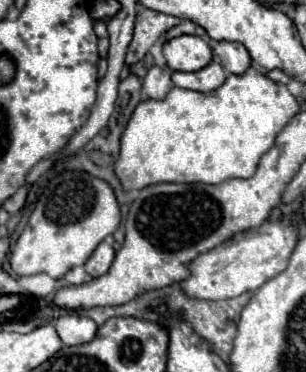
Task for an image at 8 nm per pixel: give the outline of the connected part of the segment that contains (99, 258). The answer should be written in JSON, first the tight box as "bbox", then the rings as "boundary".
{"bbox":[84,241,114,277],"boundary":[[[102,241],[102,243],[96,247],[96,251],[92,253],[92,257],[84,263],[84,269],[86,269],[92,277],[100,277],[100,275],[104,275],[104,273],[110,269],[112,261],[114,261],[114,249],[112,249],[106,241]]]}

